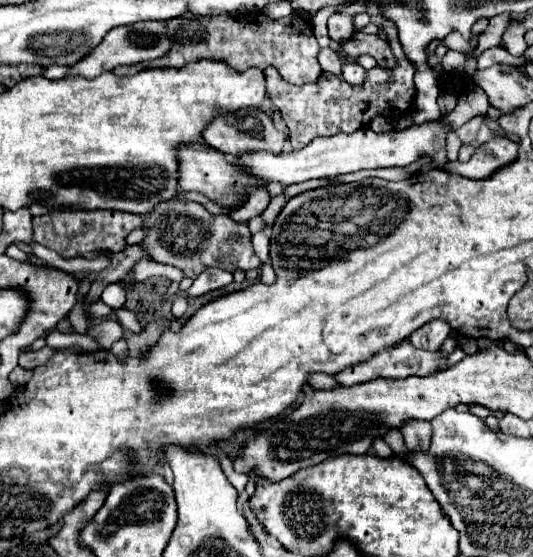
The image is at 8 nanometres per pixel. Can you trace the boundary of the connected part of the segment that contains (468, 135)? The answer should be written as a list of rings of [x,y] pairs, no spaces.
[[[475,116],[473,120],[469,120],[467,124],[463,124],[459,130],[457,130],[457,136],[463,144],[469,144],[477,138],[477,132],[479,132],[479,126],[483,122],[483,116]]]

